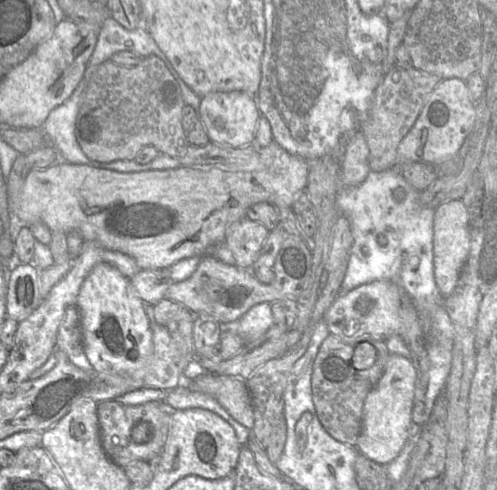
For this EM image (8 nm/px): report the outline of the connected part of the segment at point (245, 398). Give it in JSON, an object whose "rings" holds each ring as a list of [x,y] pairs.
{"rings":[[[205,372],[192,380],[183,380],[181,385],[212,396],[233,419],[247,429],[253,427],[253,408],[246,380]]]}

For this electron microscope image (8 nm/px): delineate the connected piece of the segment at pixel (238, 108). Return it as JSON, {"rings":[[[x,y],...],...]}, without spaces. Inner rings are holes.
{"rings":[[[242,91],[212,92],[201,98],[197,112],[210,142],[234,148],[254,144],[257,124],[261,117],[255,97]]]}

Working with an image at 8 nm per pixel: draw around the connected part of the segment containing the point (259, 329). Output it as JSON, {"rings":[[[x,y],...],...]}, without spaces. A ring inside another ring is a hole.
{"rings":[[[271,303],[251,306],[237,321],[224,324],[224,329],[235,330],[245,343],[261,337],[274,324]]]}

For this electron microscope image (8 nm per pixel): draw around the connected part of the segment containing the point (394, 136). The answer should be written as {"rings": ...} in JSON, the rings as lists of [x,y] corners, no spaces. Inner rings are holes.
{"rings":[[[395,66],[386,73],[376,89],[372,107],[362,124],[369,147],[371,171],[380,172],[397,166],[398,147],[416,122],[428,96],[441,78],[415,68],[402,69]]]}

